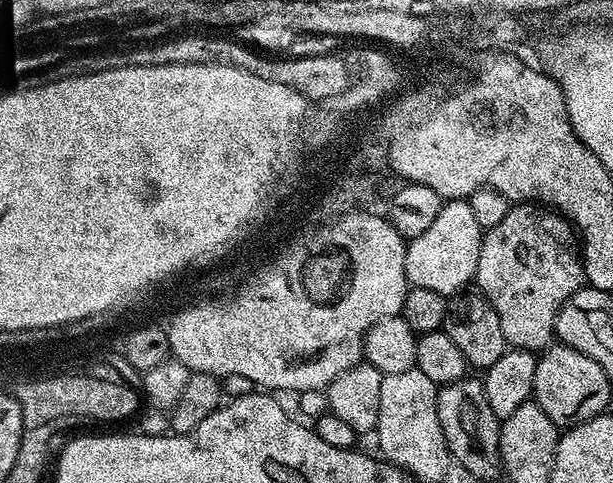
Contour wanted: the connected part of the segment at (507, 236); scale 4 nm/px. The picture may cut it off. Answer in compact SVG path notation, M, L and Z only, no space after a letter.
M544 205L510 206L507 217L482 234L475 283L499 313L499 325L510 348L537 353L550 346L563 301L585 282L583 255L573 224Z

